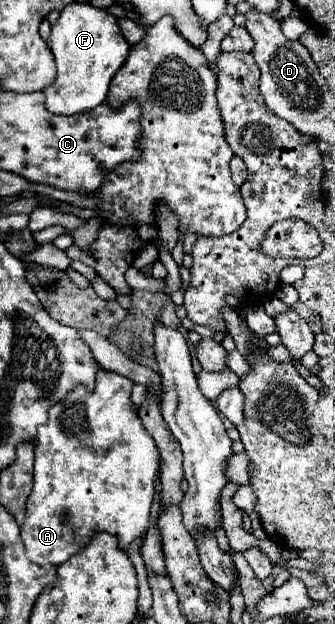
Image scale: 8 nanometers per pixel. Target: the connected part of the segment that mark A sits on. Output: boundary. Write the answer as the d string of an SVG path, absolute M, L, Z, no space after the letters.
M96 363L96 367L98 367L98 373L96 373L96 387L92 389L92 391L88 391L86 387L74 387L68 395L66 395L66 399L64 401L60 401L60 403L56 403L50 411L48 411L48 423L46 425L40 425L38 427L38 441L36 441L36 459L34 459L34 487L32 487L32 493L30 493L30 497L28 497L28 501L26 501L26 521L24 521L24 525L22 525L22 541L24 541L24 545L26 545L26 555L28 555L28 559L30 561L34 561L36 565L46 565L46 563L52 563L52 565L60 565L60 563L64 563L70 555L74 555L76 551L78 551L78 547L86 541L86 539L90 539L92 535L96 535L96 533L100 533L100 531L106 531L106 533L114 533L114 535L118 535L118 541L120 541L120 547L128 547L134 539L138 539L140 535L144 535L146 533L146 527L148 527L148 523L150 523L150 507L152 507L152 501L154 501L154 493L156 493L156 489L154 489L154 481L156 481L156 477L158 477L158 473L160 473L160 451L158 451L158 447L156 447L156 443L154 443L154 439L148 435L148 431L144 429L144 425L140 423L140 417L138 417L138 411L136 411L136 405L132 403L132 399L130 399L130 395L132 395L132 387L136 385L134 381L130 381L128 377L124 377L124 375L120 375L120 373L114 373L114 371L108 371L108 369L104 369L104 367L100 367L98 363Z

